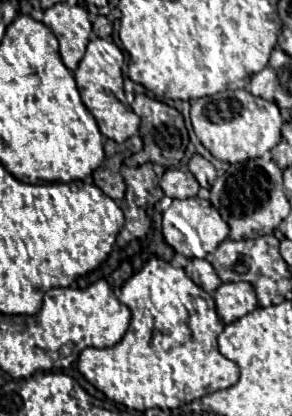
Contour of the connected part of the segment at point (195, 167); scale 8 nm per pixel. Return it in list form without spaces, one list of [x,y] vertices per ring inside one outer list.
[[[195,154],[191,160],[189,160],[189,172],[193,172],[193,176],[197,178],[197,182],[203,186],[203,188],[211,188],[215,178],[217,178],[217,172],[215,172],[215,166],[205,160],[203,156]]]

